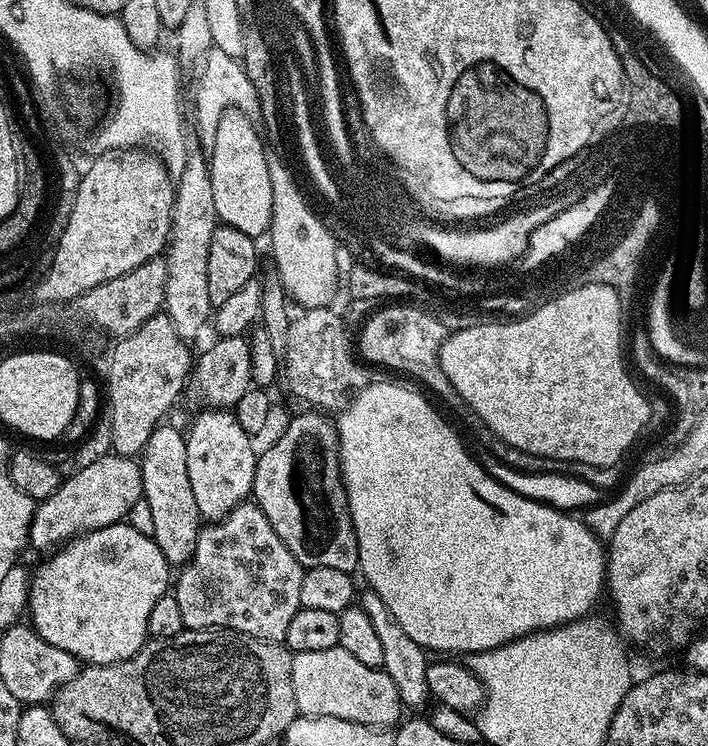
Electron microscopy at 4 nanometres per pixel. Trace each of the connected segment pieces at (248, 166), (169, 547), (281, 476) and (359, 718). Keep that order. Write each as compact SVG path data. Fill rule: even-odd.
M234 107L221 114L211 133L212 154L208 172L219 223L234 226L234 230L242 230L242 234L247 236L260 238L267 228L269 231L273 227L276 196L272 193L270 182L269 153L258 128L256 133L252 120L249 113Z
M168 422L161 423L154 434L150 434L150 442L146 442L139 466L144 487L142 499L150 502L154 521L152 540L158 550L162 550L169 565L183 566L194 554L202 527L198 502L194 502L194 490L190 490L190 474L186 474L185 433L171 428Z
M304 410L284 428L284 433L256 457L254 482L251 499L270 518L274 534L286 542L286 550L294 554L297 562L305 569L314 566L330 566L333 570L355 573L360 567L358 558L358 538L354 534L354 522L350 518L350 506L344 489L344 479L340 473L340 438L336 434L336 425L327 420L320 410Z
M337 646L330 650L295 653L292 657L292 681L296 711L301 716L342 718L346 722L358 722L367 728L381 730L391 729L401 719L402 705L394 678L390 678L383 667L362 666L362 662L358 662L358 658L345 648Z

